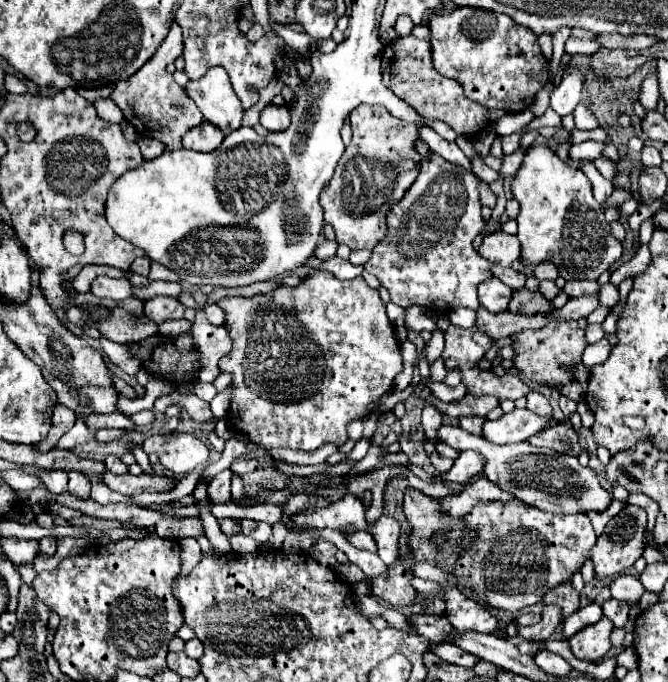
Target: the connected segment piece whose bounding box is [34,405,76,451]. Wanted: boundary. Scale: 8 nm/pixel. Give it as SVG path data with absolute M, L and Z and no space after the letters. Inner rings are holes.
M54 405L54 431L50 433L50 439L46 439L44 443L34 445L34 447L36 447L38 451L48 451L48 449L52 449L52 447L58 443L58 439L60 439L68 429L72 429L74 421L76 421L74 411L66 409L64 405Z

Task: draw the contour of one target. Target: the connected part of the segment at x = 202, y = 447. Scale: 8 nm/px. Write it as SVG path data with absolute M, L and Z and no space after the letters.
M158 433L148 437L142 447L146 453L156 453L160 463L176 475L202 469L208 461L208 445L188 433Z

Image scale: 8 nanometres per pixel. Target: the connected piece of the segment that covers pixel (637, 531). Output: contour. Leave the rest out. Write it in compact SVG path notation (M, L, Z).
M626 505L616 517L612 517L604 529L604 535L598 537L594 551L590 553L596 569L596 577L614 577L622 575L630 565L634 565L636 559L642 555L642 545L644 545L644 531L646 531L646 511L636 505Z

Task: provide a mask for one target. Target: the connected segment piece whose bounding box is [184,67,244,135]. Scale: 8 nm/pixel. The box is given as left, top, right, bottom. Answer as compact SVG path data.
M212 67L202 79L188 81L184 91L198 105L204 119L214 123L222 133L228 135L240 127L244 111L222 67Z

